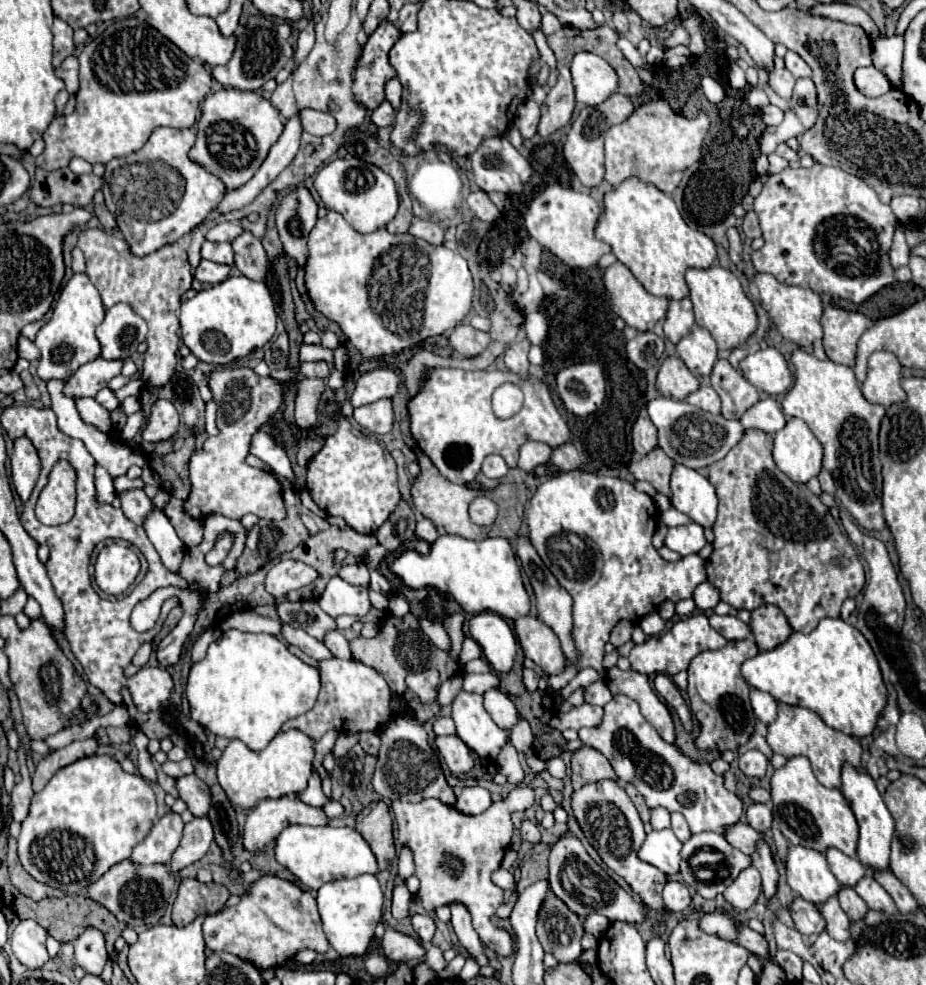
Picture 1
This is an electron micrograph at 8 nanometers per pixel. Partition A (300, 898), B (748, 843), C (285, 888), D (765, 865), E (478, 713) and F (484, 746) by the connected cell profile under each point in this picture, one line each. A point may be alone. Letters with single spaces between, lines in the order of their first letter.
A C
B
D
E F

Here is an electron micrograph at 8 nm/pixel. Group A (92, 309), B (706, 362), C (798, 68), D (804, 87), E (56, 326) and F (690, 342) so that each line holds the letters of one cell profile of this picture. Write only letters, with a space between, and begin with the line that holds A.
A E
B F
C
D

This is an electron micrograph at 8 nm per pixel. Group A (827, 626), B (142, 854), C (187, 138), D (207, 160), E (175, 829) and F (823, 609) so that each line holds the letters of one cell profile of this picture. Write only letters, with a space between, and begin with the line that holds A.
A
B E
C
D
F

